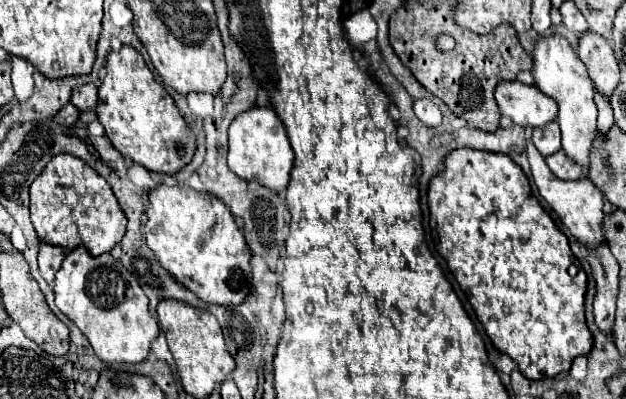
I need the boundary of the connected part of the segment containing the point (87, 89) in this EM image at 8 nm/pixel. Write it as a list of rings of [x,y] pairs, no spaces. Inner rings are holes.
[[[94,84],[76,86],[76,88],[72,90],[70,102],[72,102],[78,110],[92,110],[92,108],[96,108],[96,102],[98,102],[98,88],[96,88]]]

